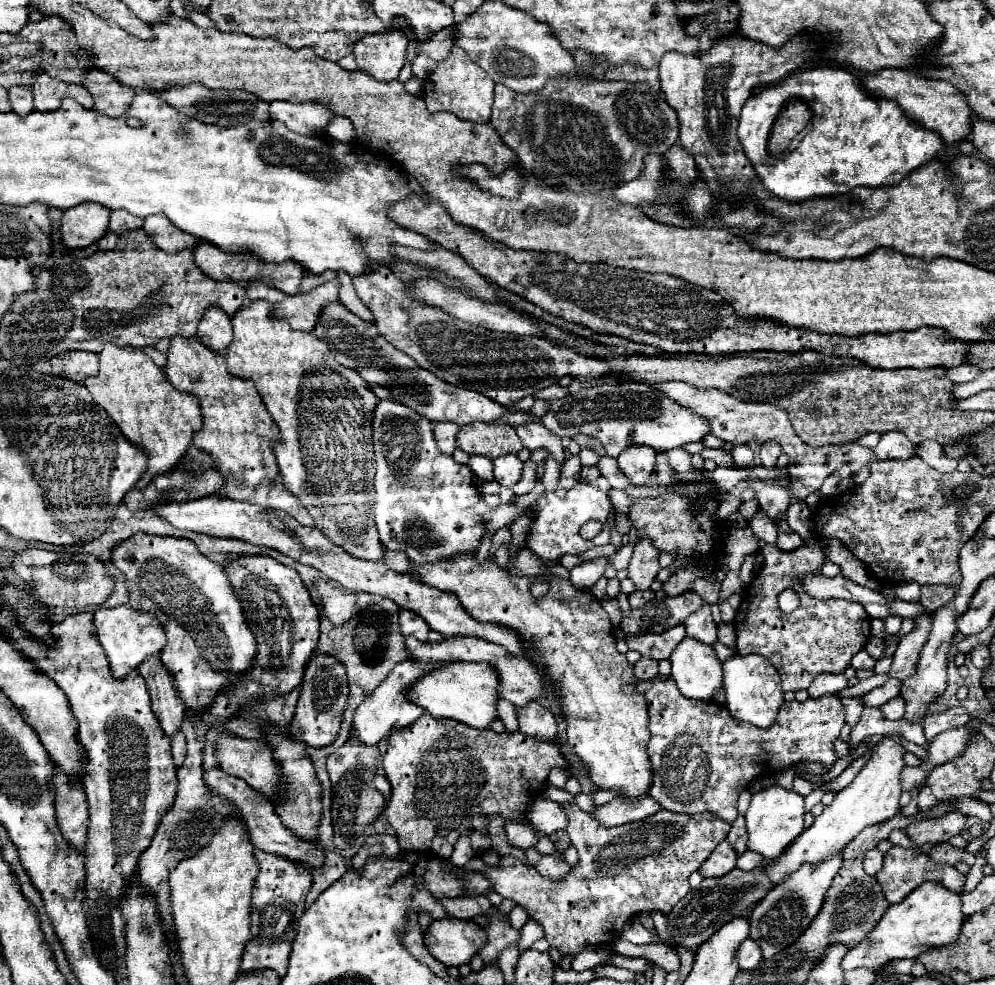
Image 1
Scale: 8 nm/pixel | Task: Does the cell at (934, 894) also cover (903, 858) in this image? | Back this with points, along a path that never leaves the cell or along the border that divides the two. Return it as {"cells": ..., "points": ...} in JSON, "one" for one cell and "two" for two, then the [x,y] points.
{"cells":"two","points":[[892,904],[899,904],[913,889],[927,881],[936,881],[936,884],[943,884],[944,888],[961,894]]}

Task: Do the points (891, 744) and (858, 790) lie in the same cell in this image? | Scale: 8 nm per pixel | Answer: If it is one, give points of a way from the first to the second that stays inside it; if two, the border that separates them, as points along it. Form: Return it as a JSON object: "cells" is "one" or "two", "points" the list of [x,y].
{"cells":"one","points":[[884,770]]}

